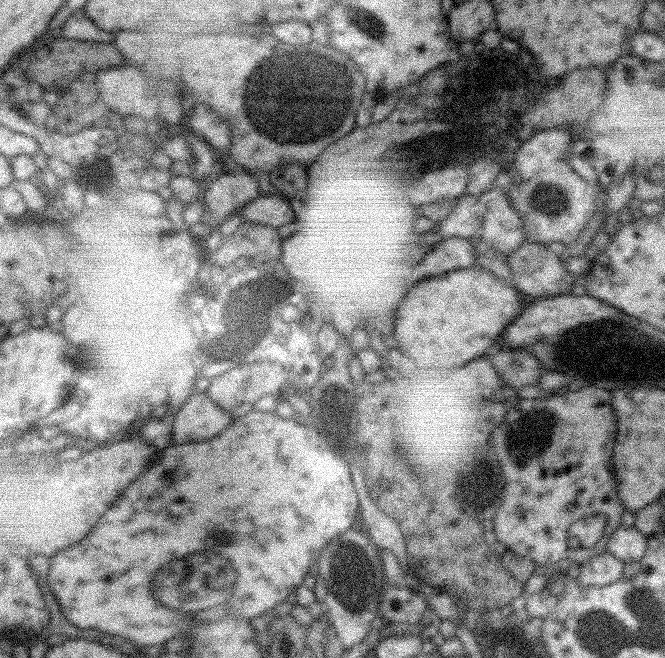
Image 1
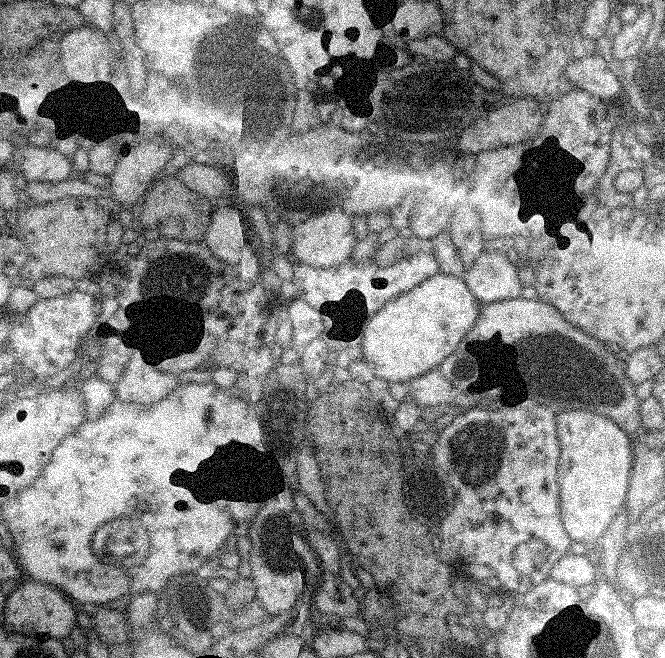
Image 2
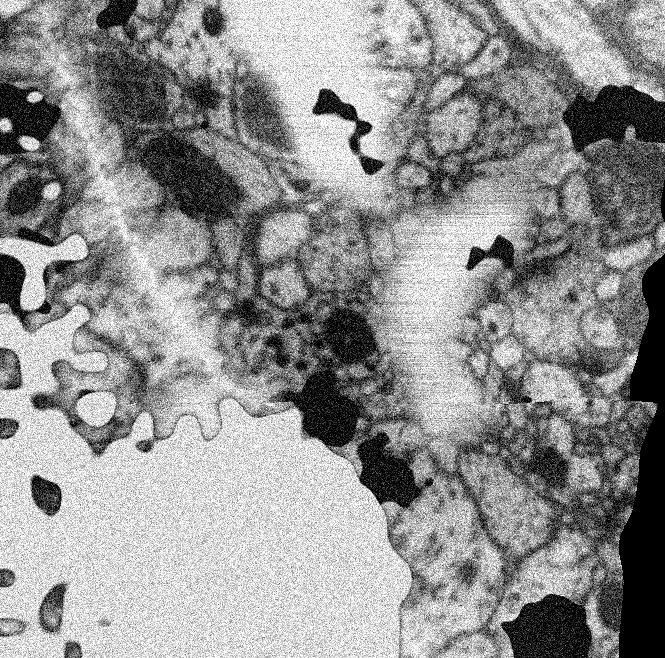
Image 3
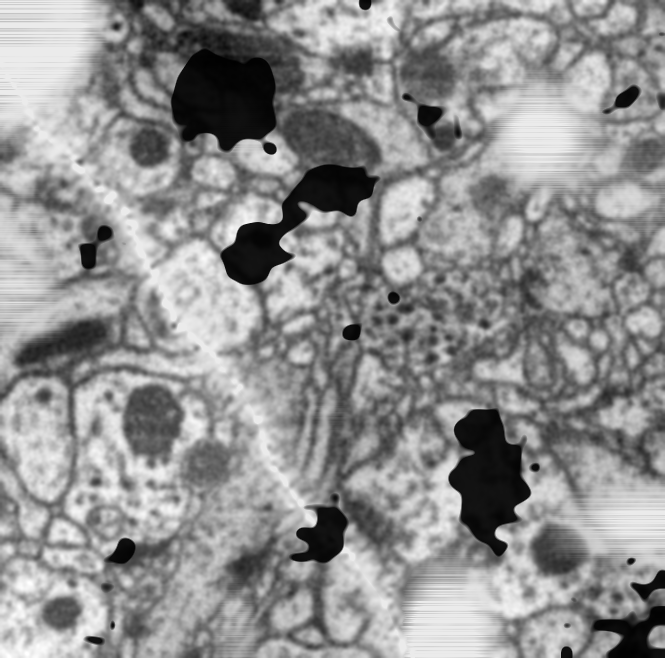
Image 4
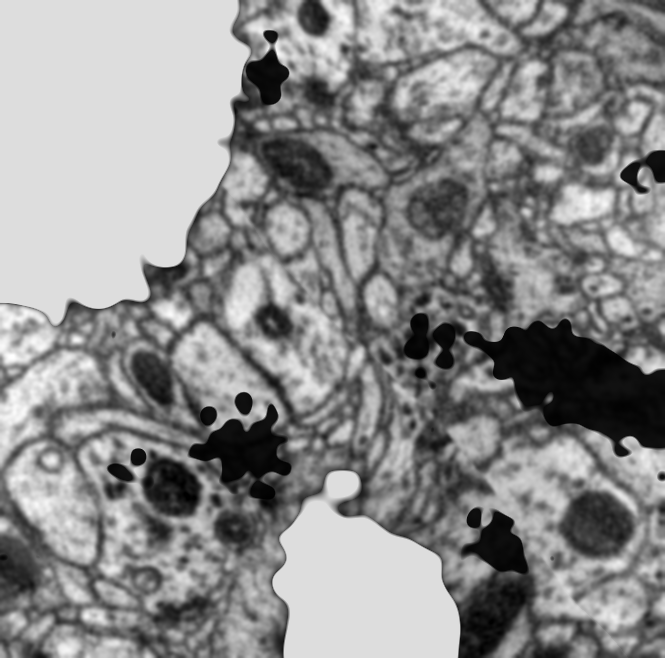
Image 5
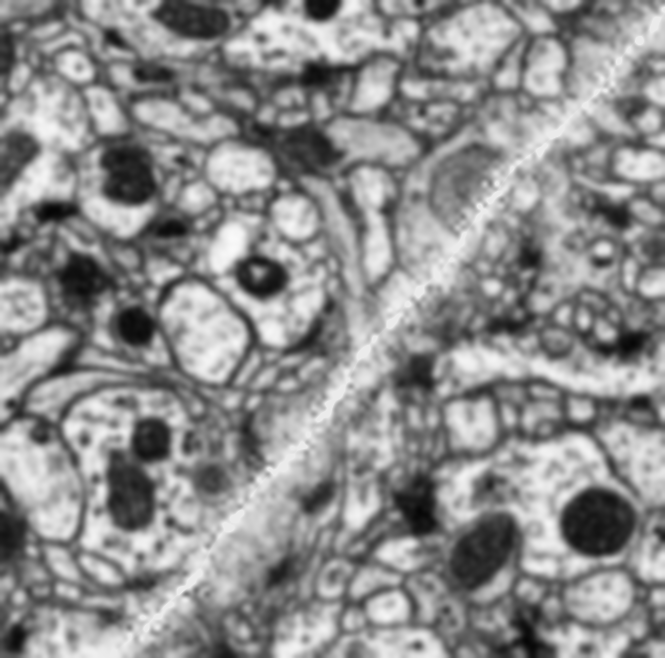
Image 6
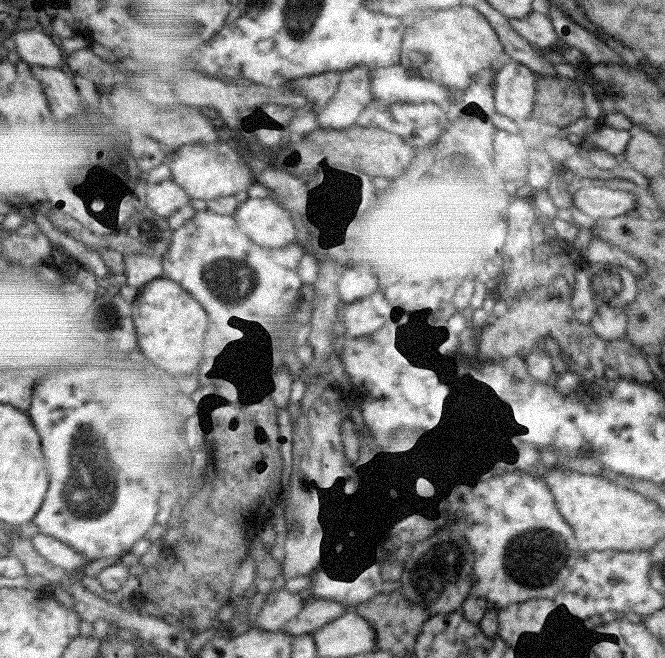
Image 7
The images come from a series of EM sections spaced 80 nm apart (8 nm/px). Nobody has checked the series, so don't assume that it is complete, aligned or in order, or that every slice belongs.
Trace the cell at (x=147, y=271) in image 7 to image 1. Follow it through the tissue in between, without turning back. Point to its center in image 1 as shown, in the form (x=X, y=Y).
(x=502, y=232)

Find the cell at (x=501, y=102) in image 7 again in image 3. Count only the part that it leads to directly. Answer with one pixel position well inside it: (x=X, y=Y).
(x=453, y=125)

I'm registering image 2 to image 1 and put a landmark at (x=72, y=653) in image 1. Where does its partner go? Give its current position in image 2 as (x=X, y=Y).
(x=26, y=598)

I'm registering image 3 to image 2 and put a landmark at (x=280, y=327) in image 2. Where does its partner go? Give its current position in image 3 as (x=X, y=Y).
(x=237, y=340)

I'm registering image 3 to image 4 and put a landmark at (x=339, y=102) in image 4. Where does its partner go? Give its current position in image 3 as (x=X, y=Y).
(x=196, y=133)

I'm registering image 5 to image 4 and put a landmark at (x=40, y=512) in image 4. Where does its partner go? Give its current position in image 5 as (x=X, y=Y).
(x=74, y=575)

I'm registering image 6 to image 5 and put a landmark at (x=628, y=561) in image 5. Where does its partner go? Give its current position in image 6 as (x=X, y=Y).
(x=621, y=559)

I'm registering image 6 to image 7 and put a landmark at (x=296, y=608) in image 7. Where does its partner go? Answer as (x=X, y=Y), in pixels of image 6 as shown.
(x=347, y=571)

